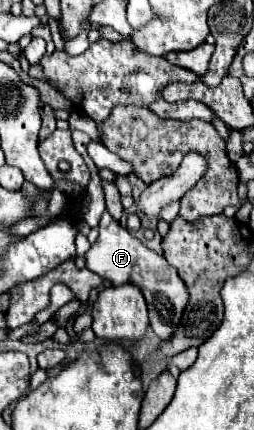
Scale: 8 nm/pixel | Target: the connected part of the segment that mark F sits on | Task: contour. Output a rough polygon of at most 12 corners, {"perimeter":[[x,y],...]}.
{"perimeter":[[101,216],[85,254],[113,286],[135,284],[161,340],[189,292],[163,254]]}

